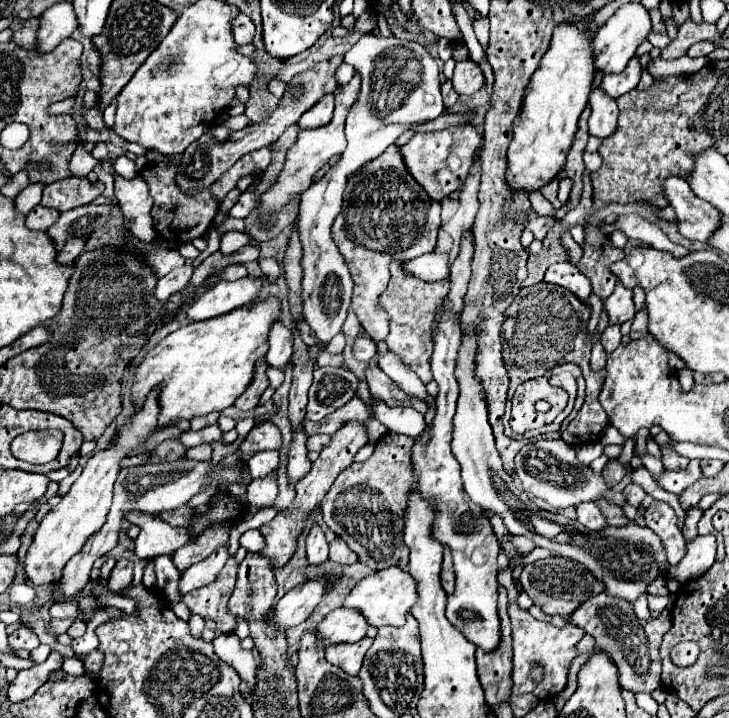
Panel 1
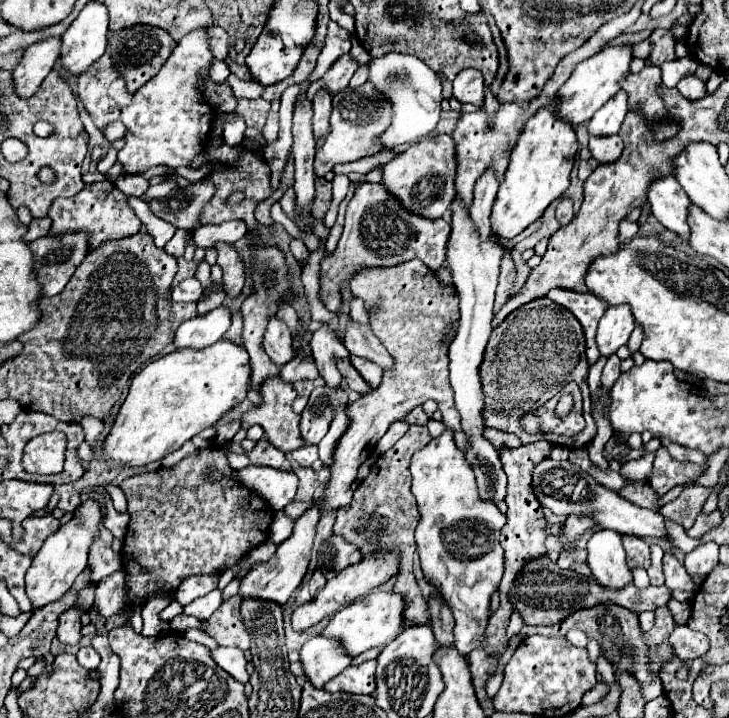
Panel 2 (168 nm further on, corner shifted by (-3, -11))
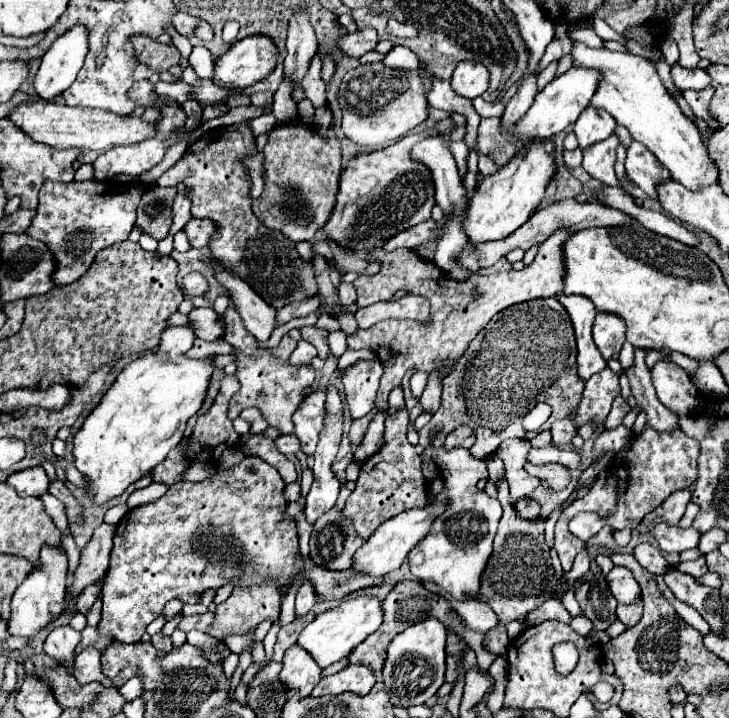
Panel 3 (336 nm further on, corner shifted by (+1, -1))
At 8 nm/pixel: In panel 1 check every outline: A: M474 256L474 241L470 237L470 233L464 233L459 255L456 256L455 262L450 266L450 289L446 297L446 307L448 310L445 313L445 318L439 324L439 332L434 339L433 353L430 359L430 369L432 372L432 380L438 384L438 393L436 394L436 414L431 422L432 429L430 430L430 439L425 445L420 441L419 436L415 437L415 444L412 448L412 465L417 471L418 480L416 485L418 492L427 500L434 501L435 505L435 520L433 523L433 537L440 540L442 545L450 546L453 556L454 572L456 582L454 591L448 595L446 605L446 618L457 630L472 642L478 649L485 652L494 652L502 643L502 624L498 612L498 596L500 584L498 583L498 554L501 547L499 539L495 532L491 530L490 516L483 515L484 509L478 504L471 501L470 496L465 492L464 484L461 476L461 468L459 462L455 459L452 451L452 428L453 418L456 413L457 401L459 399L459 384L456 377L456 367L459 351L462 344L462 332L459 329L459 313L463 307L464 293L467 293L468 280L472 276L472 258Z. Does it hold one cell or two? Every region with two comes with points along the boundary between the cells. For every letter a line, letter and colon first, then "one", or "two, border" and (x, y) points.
A: one

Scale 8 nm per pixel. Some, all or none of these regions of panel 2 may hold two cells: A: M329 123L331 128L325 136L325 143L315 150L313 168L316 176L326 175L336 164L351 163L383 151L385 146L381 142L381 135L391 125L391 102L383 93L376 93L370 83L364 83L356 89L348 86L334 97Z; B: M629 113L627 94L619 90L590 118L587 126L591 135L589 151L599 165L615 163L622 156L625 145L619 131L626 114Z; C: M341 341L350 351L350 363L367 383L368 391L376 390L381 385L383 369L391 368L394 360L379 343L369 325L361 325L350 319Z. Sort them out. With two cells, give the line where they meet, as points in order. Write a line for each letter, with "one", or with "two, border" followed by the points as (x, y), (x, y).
A: one
B: two, border (618, 134), (604, 136), (591, 137)
C: two, border (352, 355), (356, 354), (372, 360), (382, 370)

